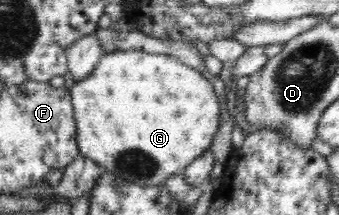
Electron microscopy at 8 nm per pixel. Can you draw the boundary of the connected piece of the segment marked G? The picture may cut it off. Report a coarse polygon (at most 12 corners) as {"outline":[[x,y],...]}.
{"outline":[[104,53],[70,96],[78,153],[163,184],[220,104],[170,55]]}

